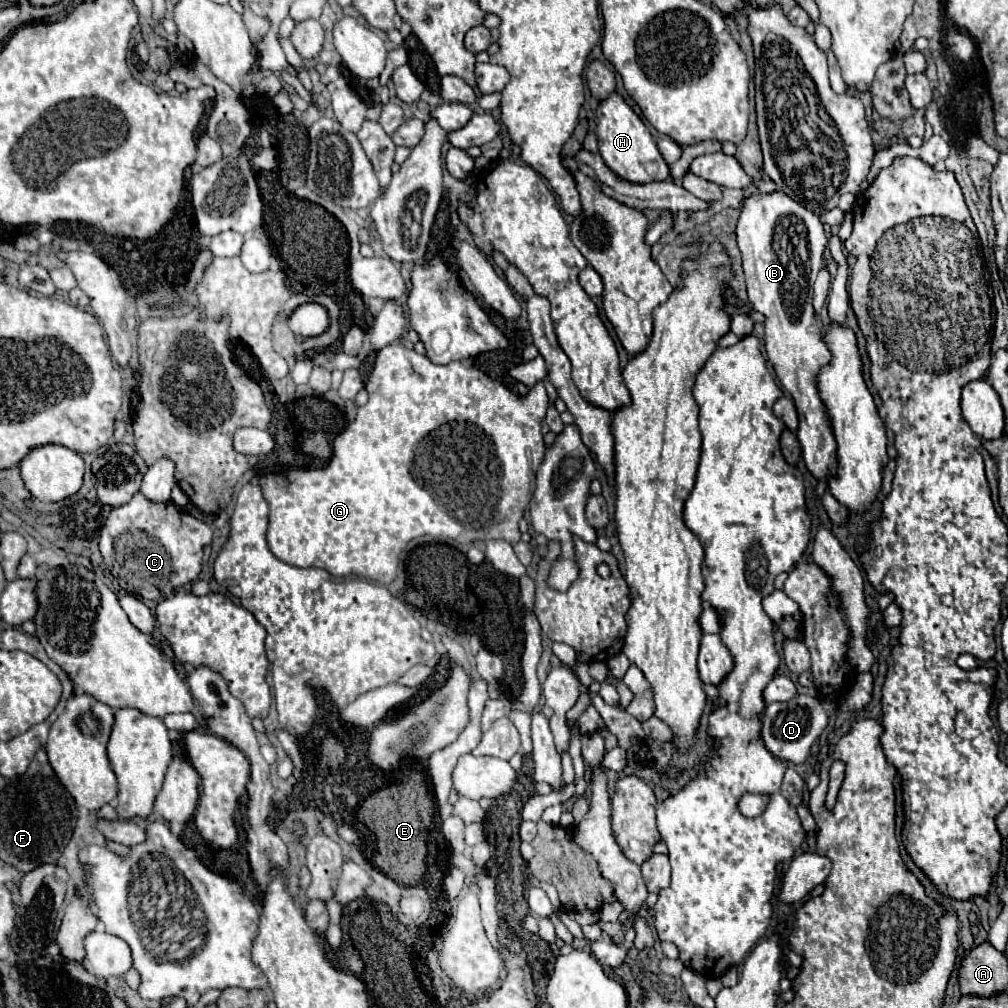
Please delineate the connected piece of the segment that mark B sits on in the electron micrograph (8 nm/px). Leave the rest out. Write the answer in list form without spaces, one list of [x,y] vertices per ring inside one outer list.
[[[781,191],[755,193],[743,199],[737,223],[737,245],[753,309],[765,315],[767,357],[775,367],[777,379],[791,393],[799,413],[797,439],[807,469],[817,481],[827,481],[835,475],[837,445],[815,377],[823,365],[831,363],[831,351],[823,341],[823,329],[813,307],[813,285],[827,249],[823,223],[813,211],[795,203]]]

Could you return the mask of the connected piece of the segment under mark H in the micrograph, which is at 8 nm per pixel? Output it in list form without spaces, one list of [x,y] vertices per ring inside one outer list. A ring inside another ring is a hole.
[[[611,93],[607,99],[599,101],[595,111],[597,115],[597,137],[599,137],[599,155],[613,169],[621,179],[633,183],[649,183],[649,181],[665,181],[669,177],[669,165],[665,163],[663,155],[659,153],[651,131],[639,119],[639,115],[625,103],[619,93]],[[651,166],[653,170],[651,170]],[[655,168],[655,169],[654,169]],[[648,169],[648,170],[647,170]]]

